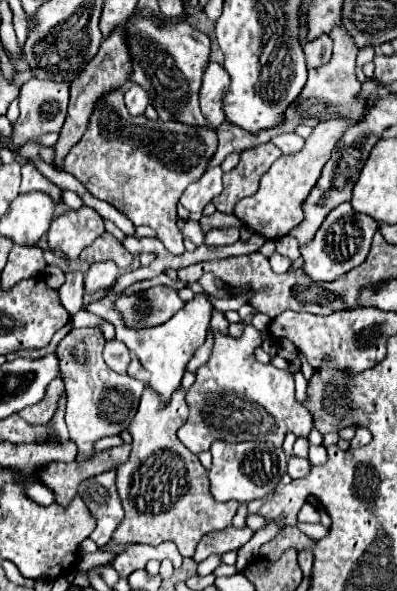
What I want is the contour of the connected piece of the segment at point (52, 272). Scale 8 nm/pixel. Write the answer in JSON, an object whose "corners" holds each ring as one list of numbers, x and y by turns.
{"corners":[[53,265,45,269,43,277,45,277,47,287,49,287,49,289,55,289,55,291,57,291,57,289,63,285,63,281,65,281,65,273,63,273,59,267,53,267]]}

